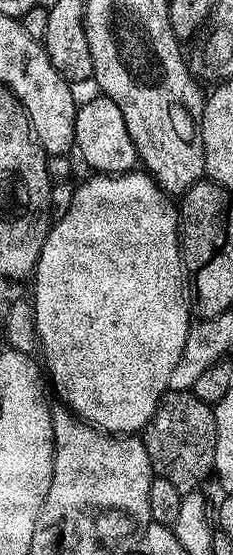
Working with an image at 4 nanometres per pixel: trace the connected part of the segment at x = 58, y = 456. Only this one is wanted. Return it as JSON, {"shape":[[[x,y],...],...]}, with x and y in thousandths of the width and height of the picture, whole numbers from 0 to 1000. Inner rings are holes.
{"shape":[[[236,735],[223,742],[223,769],[232,771],[232,840],[223,841],[223,870],[206,877],[215,901],[189,899],[180,926],[155,942],[159,953],[232,953],[232,939],[283,924],[283,917],[318,917],[382,901],[395,910],[442,910],[468,905],[506,910],[511,921],[532,921],[571,937],[648,944],[635,921],[635,877],[644,867],[670,858],[661,843],[644,840],[635,813],[601,791],[494,791],[476,782],[408,773],[399,766],[335,757],[296,737]]]}

